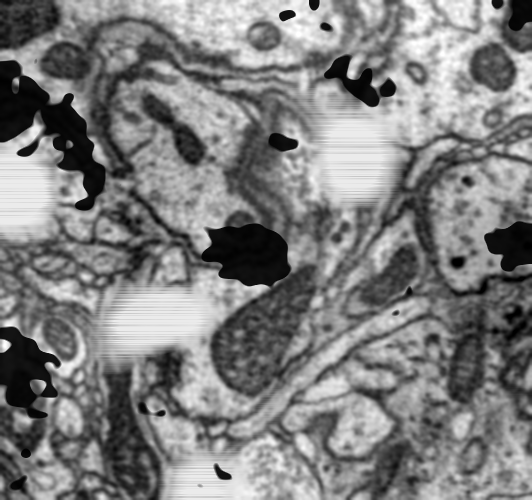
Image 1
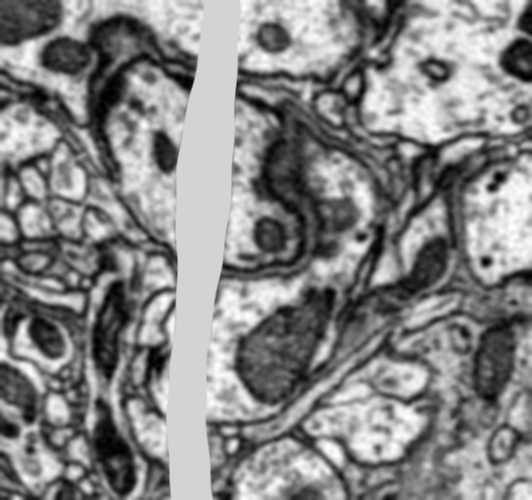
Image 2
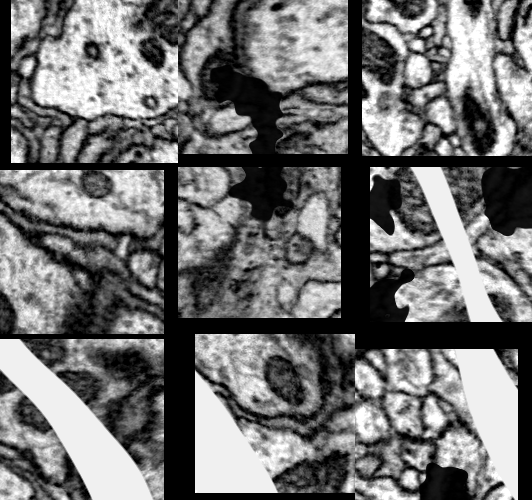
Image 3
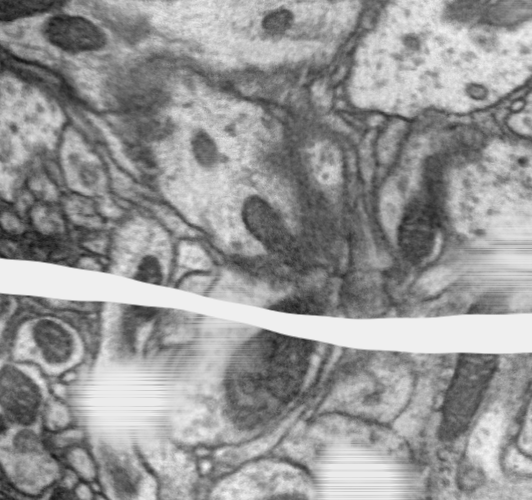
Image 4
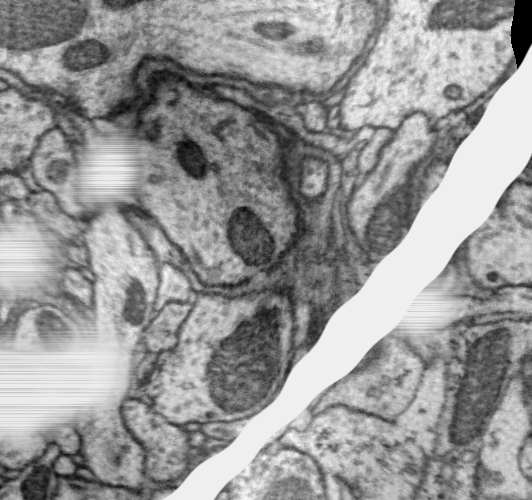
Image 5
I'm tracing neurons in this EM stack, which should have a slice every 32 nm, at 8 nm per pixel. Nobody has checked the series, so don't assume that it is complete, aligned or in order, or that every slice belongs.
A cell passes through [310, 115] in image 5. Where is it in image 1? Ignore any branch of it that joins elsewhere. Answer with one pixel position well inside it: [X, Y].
[327, 98]

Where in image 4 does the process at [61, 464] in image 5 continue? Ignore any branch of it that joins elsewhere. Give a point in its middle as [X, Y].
[85, 495]

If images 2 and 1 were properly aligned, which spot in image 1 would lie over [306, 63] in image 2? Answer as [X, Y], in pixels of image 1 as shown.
[299, 58]

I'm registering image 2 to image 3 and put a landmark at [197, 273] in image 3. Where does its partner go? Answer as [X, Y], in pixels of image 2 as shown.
[400, 471]

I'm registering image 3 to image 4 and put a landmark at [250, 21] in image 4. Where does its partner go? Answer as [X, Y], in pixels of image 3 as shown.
[68, 174]

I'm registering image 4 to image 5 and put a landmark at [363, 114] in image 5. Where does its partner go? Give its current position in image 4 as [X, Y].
[370, 97]

